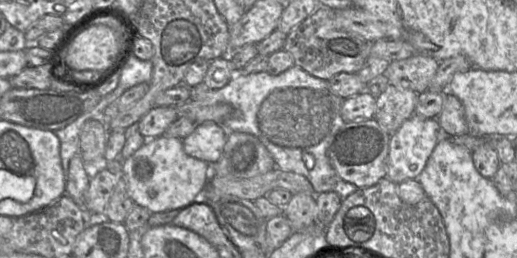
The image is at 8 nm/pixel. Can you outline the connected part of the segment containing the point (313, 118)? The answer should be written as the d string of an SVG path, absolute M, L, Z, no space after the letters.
M294 65L279 75L271 75L267 71L252 74L236 73L230 82L220 89L210 89L203 83L190 89L190 100L232 105L236 109L235 116L224 122L222 126L228 132L243 132L257 137L272 155L276 167L306 177L312 184L315 194L336 192L343 199L358 189L337 174L328 158L329 146L345 124L341 117L344 99L331 92L328 81L312 76L301 67Z

